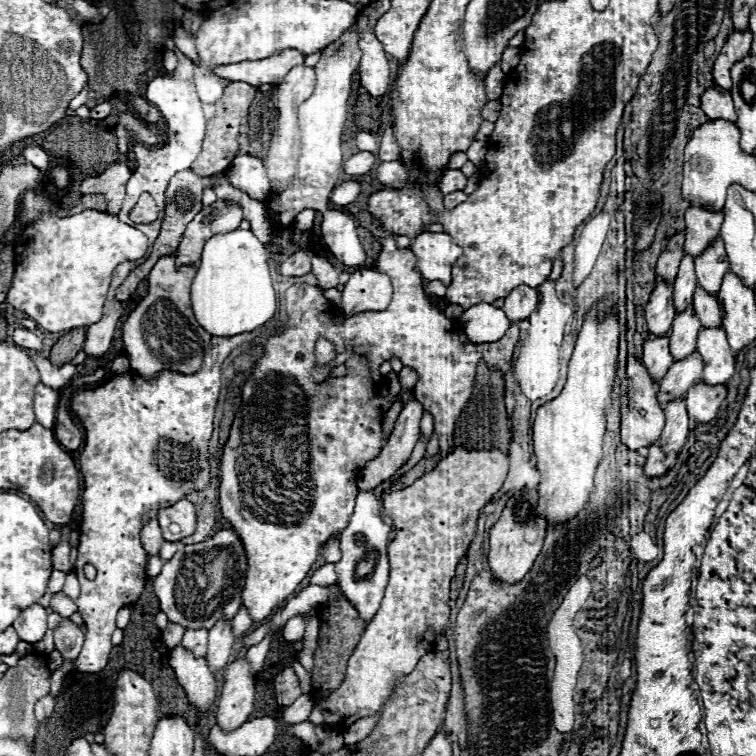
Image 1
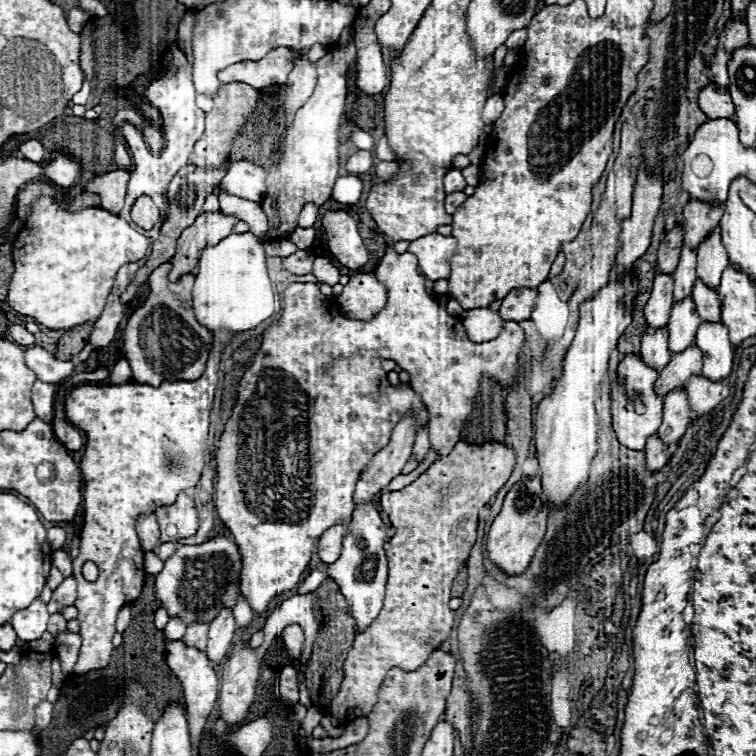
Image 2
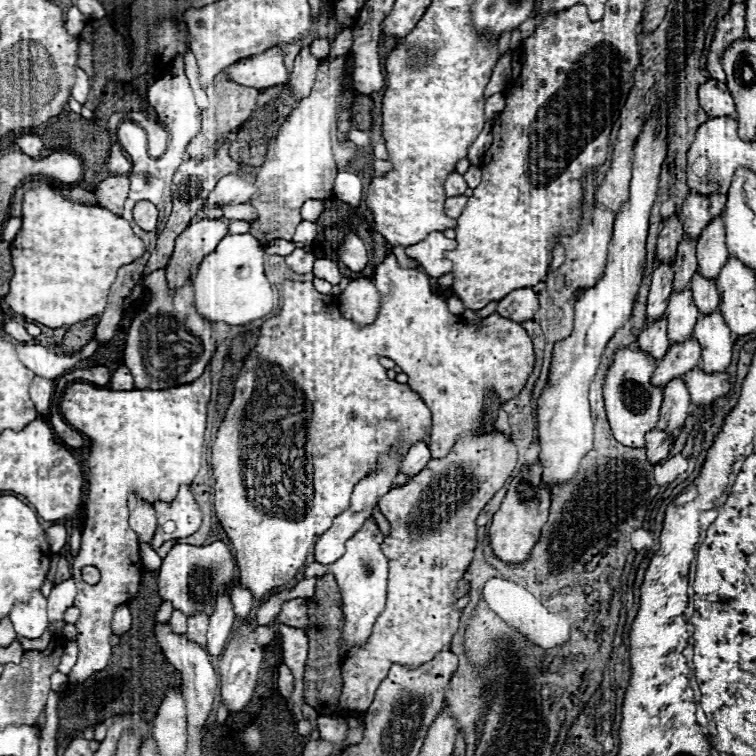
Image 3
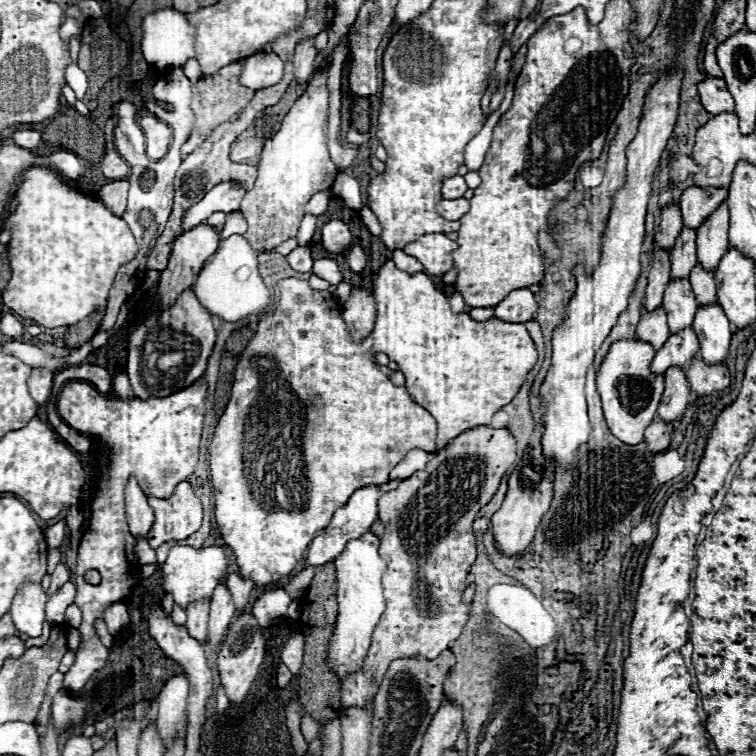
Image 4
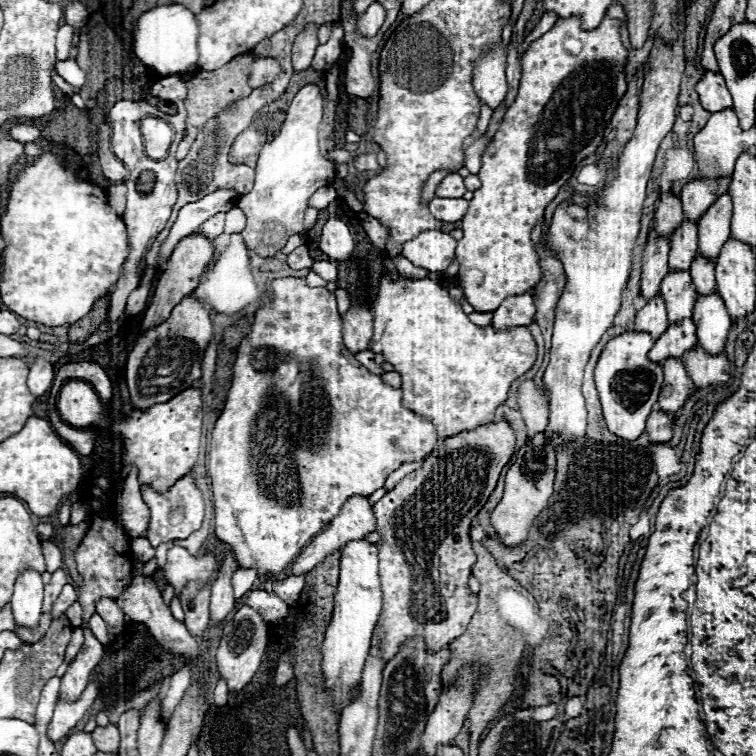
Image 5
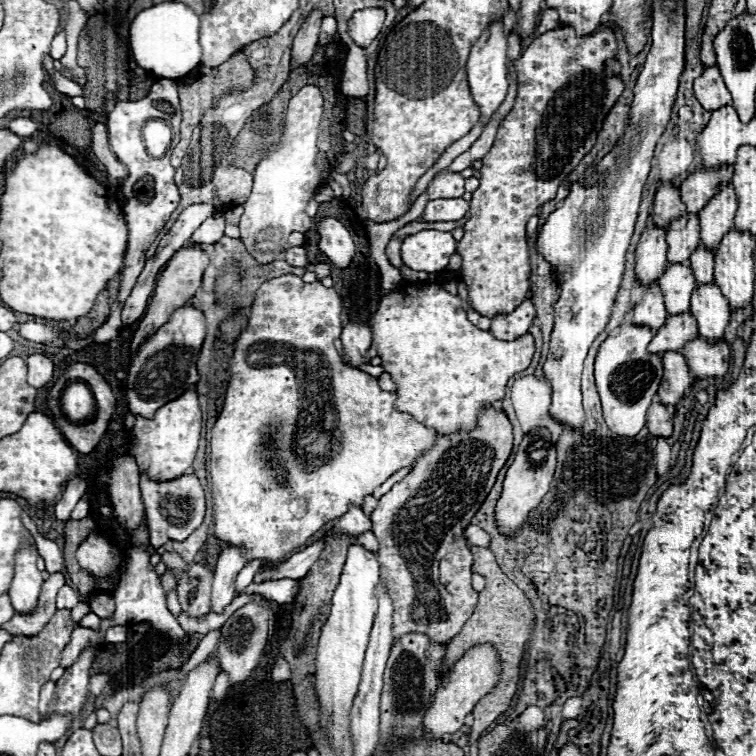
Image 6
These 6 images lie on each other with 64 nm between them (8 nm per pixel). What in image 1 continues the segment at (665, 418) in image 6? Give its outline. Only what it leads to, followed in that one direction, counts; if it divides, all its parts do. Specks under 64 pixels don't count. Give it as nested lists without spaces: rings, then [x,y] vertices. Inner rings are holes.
[[[650,444],[648,446],[648,458],[646,458],[644,472],[648,476],[662,476],[666,470],[668,470],[668,464],[666,464],[664,450],[658,444]]]

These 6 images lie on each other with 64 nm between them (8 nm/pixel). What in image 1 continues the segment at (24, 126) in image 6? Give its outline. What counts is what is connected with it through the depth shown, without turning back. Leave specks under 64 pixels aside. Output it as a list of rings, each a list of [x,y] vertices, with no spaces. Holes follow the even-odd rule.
[[[32,144],[32,146],[26,146],[24,150],[22,150],[22,158],[26,160],[26,162],[30,162],[30,164],[34,164],[36,168],[40,168],[46,176],[50,176],[50,156],[38,146],[38,144]]]

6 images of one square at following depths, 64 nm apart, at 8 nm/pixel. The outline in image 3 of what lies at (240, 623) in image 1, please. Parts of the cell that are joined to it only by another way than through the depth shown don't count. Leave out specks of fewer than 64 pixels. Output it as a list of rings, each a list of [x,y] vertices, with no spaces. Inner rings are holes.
[[[232,582],[230,598],[232,598],[232,604],[234,604],[236,618],[246,620],[250,610],[252,610],[252,594],[248,592],[248,588],[244,588],[240,582]]]

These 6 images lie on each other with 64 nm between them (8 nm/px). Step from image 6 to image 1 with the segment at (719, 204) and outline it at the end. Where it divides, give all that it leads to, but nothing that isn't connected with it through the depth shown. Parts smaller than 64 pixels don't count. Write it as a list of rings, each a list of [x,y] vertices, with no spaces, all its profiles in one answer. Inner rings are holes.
[[[716,238],[712,244],[708,244],[708,248],[696,258],[696,274],[698,274],[698,284],[710,292],[710,294],[718,294],[720,284],[724,274],[730,270],[726,252],[724,252],[724,244],[720,238]]]

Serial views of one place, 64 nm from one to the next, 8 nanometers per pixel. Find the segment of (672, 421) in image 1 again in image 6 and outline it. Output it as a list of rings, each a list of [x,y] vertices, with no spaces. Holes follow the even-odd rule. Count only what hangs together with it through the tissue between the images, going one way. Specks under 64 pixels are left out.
[[[664,352],[664,376],[658,388],[658,398],[662,404],[674,406],[682,400],[684,392],[690,388],[694,378],[690,376],[690,368],[682,356],[682,352]]]

